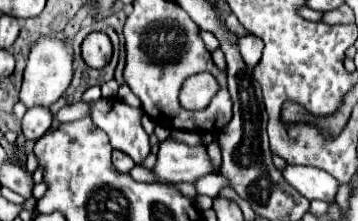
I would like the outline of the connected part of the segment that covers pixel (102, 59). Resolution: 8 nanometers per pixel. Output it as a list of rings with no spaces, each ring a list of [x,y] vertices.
[[[90,32],[82,42],[82,58],[90,68],[104,68],[112,58],[112,42],[104,32]]]

